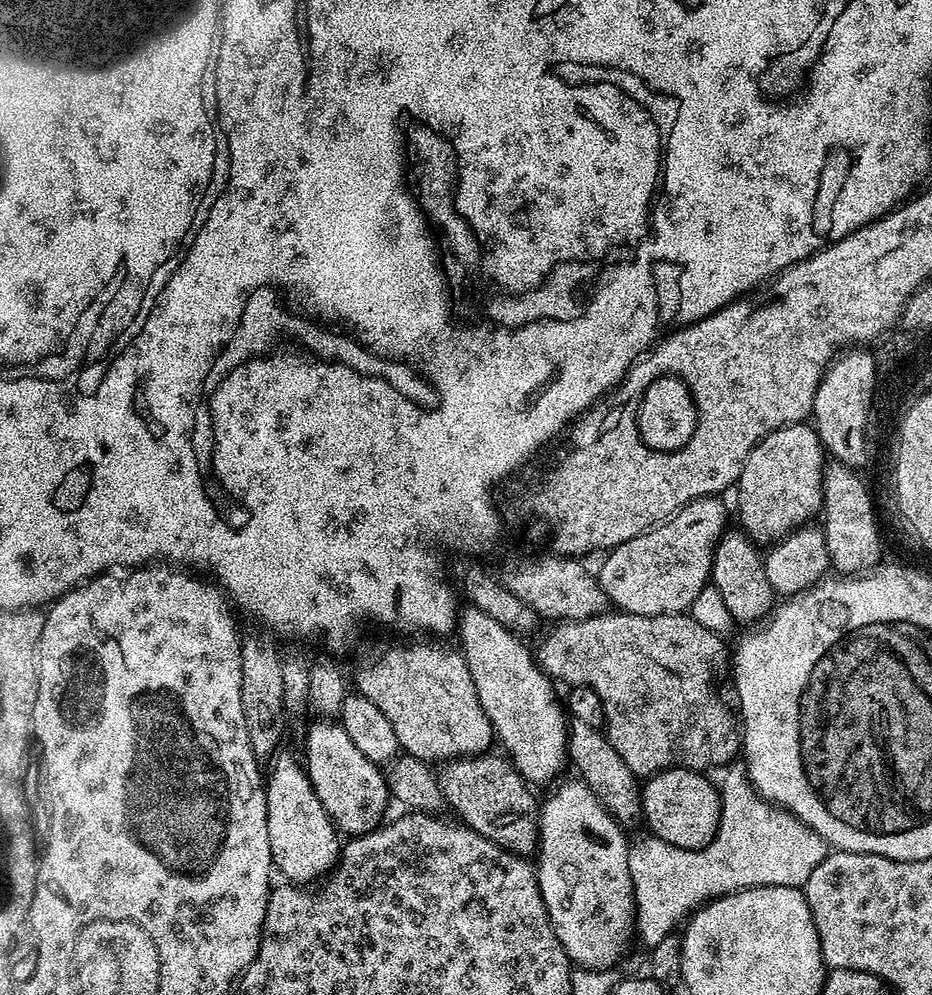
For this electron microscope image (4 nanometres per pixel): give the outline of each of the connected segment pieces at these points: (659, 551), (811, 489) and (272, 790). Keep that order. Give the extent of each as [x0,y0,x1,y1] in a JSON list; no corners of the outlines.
[[598,495,729,616],[738,422,826,546],[266,752,342,886]]

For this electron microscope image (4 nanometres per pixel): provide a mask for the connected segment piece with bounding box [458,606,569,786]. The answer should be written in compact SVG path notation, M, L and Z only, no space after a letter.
M466 608L458 616L458 648L464 654L470 678L474 678L478 702L492 724L495 739L529 785L555 781L569 759L566 712L561 701L560 704L556 701L553 681L542 671L535 655L527 650L517 633L503 628L482 609Z

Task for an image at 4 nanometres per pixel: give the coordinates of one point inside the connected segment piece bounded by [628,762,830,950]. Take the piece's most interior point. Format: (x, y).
(757, 844)

